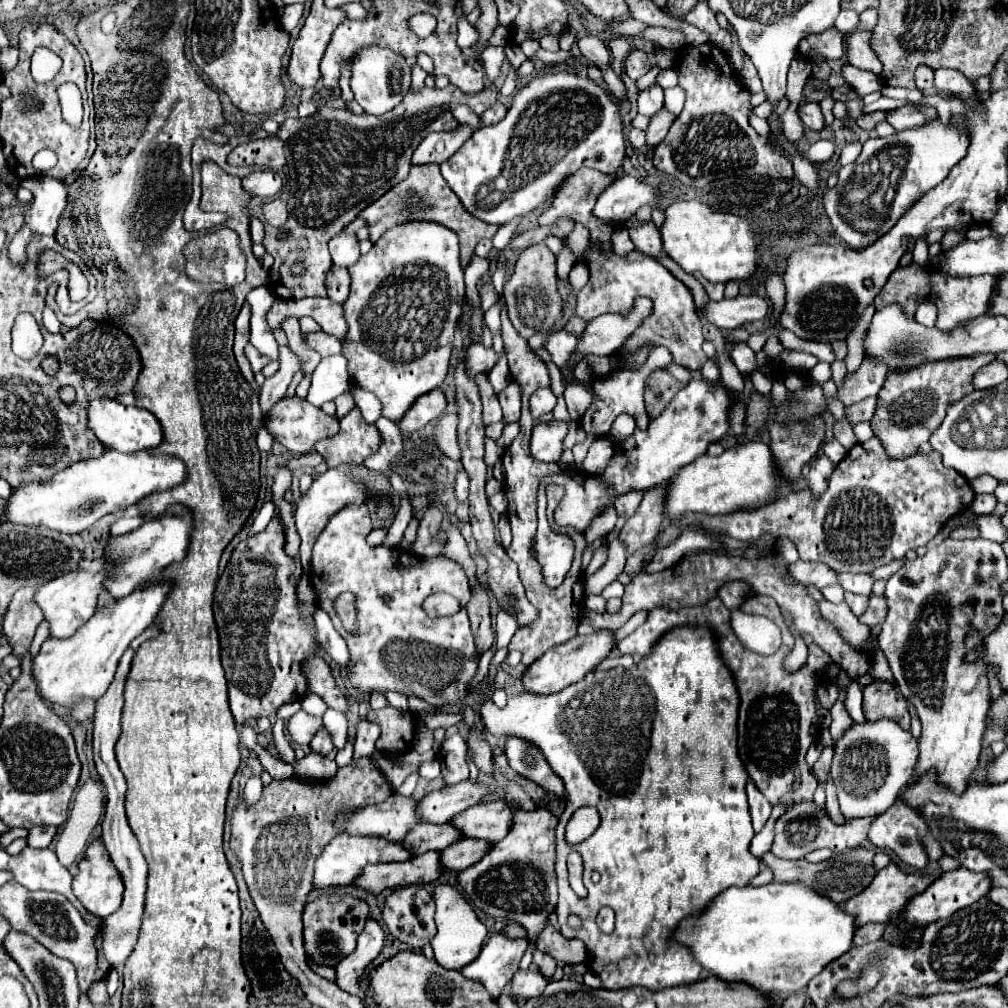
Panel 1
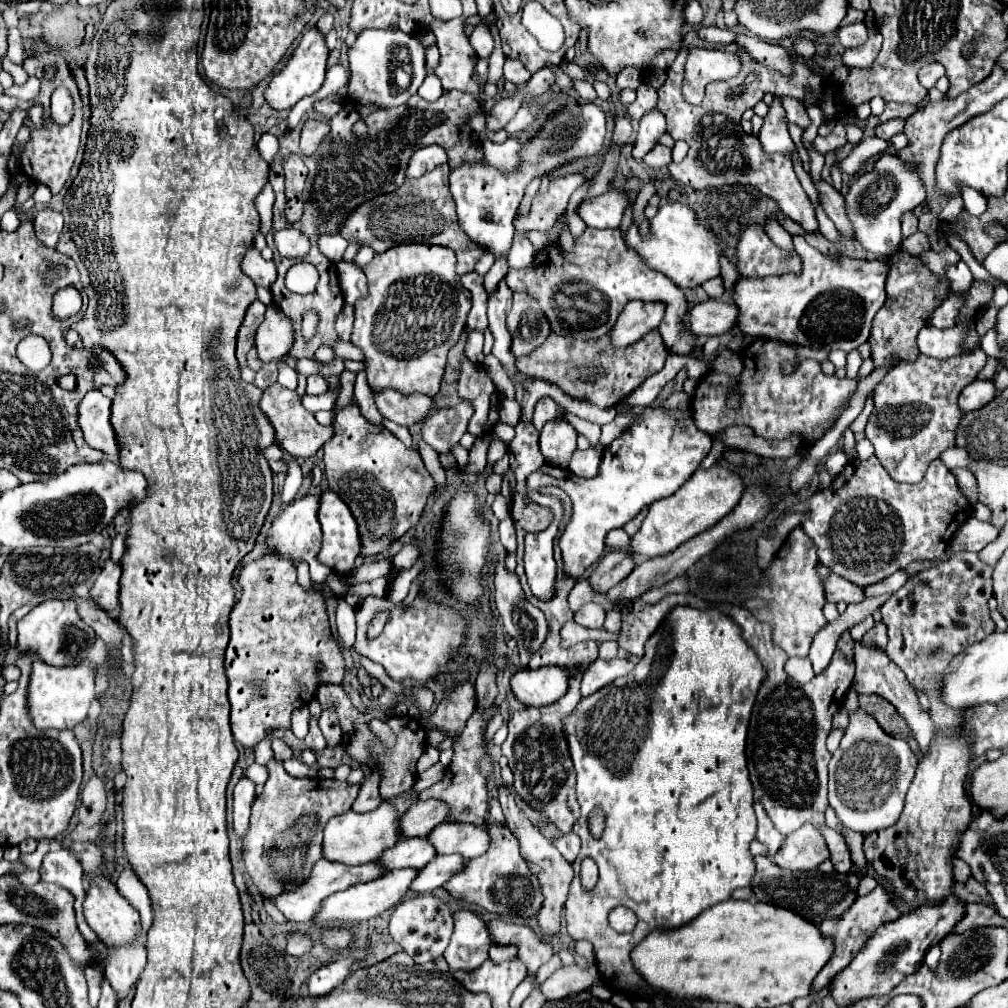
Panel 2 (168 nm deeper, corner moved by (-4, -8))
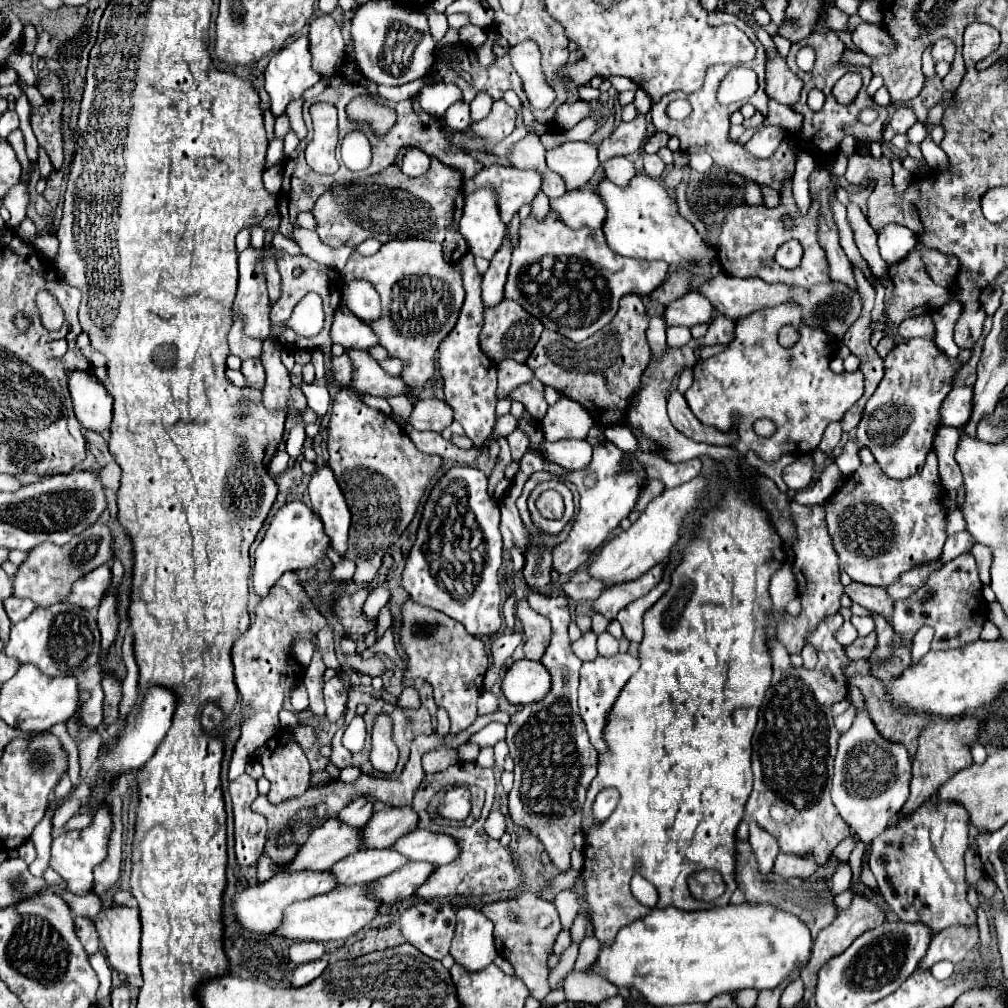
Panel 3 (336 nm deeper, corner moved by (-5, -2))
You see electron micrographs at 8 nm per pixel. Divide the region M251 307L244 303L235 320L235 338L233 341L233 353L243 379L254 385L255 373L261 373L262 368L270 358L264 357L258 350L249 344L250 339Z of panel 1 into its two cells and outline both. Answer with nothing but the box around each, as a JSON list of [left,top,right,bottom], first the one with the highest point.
[[233,303,255,385],[245,343,271,373]]

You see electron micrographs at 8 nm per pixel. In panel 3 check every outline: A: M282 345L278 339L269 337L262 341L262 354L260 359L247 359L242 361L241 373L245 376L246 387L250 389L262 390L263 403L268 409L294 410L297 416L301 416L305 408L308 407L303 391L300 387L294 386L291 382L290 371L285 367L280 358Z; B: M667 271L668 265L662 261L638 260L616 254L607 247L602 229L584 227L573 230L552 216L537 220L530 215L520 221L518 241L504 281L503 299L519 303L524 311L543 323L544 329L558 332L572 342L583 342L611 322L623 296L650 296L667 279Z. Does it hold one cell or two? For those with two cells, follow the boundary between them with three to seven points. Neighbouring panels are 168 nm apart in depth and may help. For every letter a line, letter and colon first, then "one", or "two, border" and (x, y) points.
A: two, border (260, 358), (265, 374), (262, 389)
B: one

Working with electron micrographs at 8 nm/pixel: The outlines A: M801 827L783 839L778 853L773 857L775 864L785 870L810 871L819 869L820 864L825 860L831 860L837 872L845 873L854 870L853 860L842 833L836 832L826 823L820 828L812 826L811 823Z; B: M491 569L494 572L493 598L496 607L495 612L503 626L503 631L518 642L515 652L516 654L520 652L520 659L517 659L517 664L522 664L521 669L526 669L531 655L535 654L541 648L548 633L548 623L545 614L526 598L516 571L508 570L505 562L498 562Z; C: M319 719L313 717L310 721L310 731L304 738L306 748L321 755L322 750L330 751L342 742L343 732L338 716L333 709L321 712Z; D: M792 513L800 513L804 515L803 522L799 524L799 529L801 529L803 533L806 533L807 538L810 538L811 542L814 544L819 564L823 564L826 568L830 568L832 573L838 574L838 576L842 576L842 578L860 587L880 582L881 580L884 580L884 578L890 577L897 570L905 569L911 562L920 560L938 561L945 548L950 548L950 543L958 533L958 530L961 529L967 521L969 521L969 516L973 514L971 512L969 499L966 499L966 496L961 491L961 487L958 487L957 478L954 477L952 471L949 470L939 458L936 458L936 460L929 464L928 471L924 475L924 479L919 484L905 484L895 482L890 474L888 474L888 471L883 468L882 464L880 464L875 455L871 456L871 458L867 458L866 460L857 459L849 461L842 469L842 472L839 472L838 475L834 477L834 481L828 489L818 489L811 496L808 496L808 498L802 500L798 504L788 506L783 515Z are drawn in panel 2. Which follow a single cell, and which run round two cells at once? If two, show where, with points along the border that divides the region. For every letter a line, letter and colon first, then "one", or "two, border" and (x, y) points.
A: two, border (820, 828), (820, 833), (829, 849), (829, 859)
B: one
C: two, border (317, 719), (316, 721), (327, 749)
D: one

